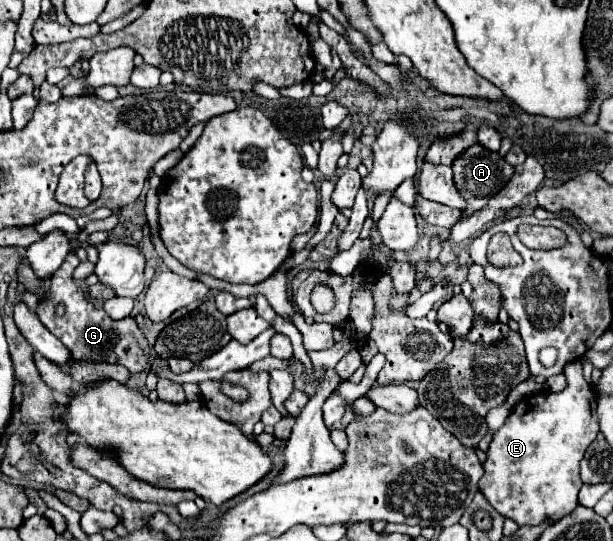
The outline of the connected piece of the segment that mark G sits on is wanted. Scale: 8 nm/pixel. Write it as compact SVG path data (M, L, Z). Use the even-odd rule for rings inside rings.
M68 255L66 261L60 265L60 269L52 275L50 291L36 309L40 321L70 349L74 359L120 363L130 373L144 371L148 365L148 353L150 353L150 345L148 345L144 333L138 329L132 315L124 317L120 321L114 321L104 313L102 307L96 307L94 303L86 301L82 289L72 279L72 271L76 269L78 263L80 261L76 255ZM58 303L62 303L66 307L66 313L62 317L56 317L56 313L54 313L54 307Z

